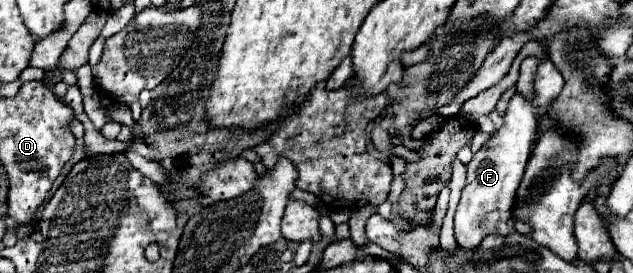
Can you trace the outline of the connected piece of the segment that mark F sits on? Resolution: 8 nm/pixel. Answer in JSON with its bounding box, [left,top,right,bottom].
[454,59,564,251]

